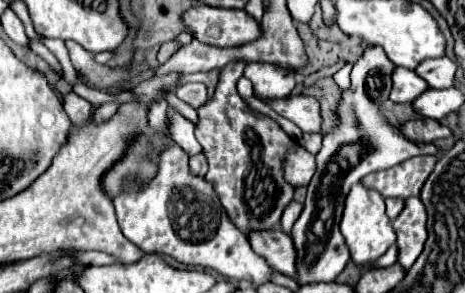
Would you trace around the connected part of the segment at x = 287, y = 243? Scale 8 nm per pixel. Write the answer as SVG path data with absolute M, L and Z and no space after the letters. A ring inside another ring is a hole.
M281 229L273 231L253 231L249 235L251 247L259 253L277 273L287 277L297 277L297 249L293 249L293 239Z

